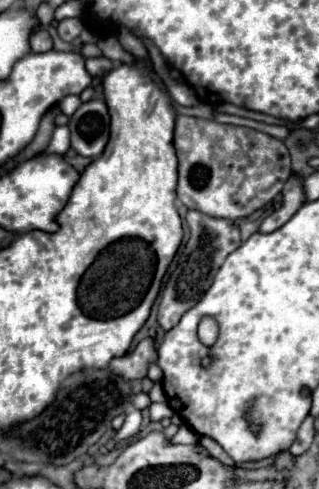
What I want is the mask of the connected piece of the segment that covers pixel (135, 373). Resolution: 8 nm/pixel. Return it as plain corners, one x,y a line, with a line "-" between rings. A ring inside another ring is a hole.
144,339
138,343
138,347
124,355
110,361
110,371
122,379
142,379
146,377
148,363
156,361
156,347
152,339

